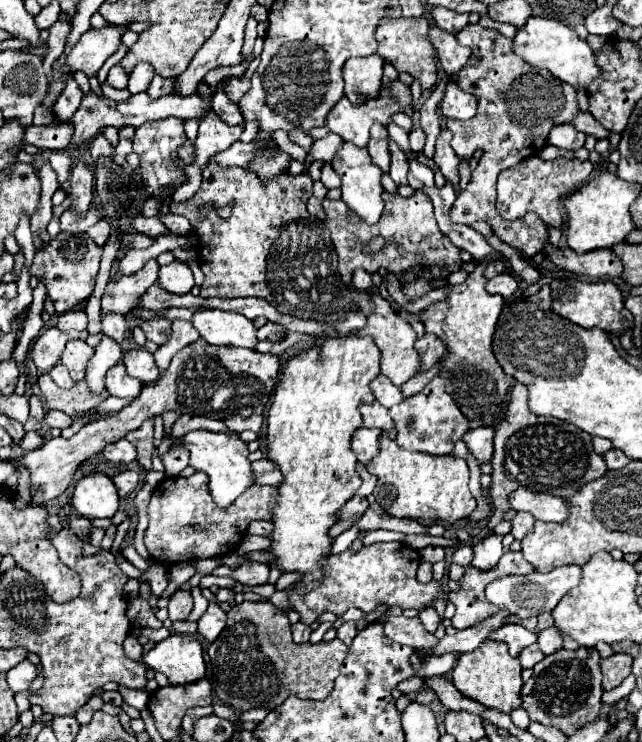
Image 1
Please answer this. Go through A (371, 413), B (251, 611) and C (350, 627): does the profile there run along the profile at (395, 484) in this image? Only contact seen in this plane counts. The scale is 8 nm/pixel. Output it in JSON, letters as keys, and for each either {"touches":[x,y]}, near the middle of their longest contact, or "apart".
{"A":{"touches":[387,435]},"B":"apart","C":"apart"}

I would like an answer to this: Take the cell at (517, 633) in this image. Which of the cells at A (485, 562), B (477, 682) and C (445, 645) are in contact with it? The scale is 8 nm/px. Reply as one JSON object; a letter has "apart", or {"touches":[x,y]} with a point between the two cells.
{"A":"apart","B":{"touches":[505,645]},"C":{"touches":[496,629]}}

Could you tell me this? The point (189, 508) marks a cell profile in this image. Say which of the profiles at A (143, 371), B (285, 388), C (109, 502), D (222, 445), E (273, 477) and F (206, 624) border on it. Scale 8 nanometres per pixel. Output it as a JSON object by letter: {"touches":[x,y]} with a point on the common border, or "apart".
{"A":"apart","B":{"touches":[272,502]},"C":"apart","D":{"touches":[210,493]},"E":{"touches":[265,484]},"F":"apart"}

